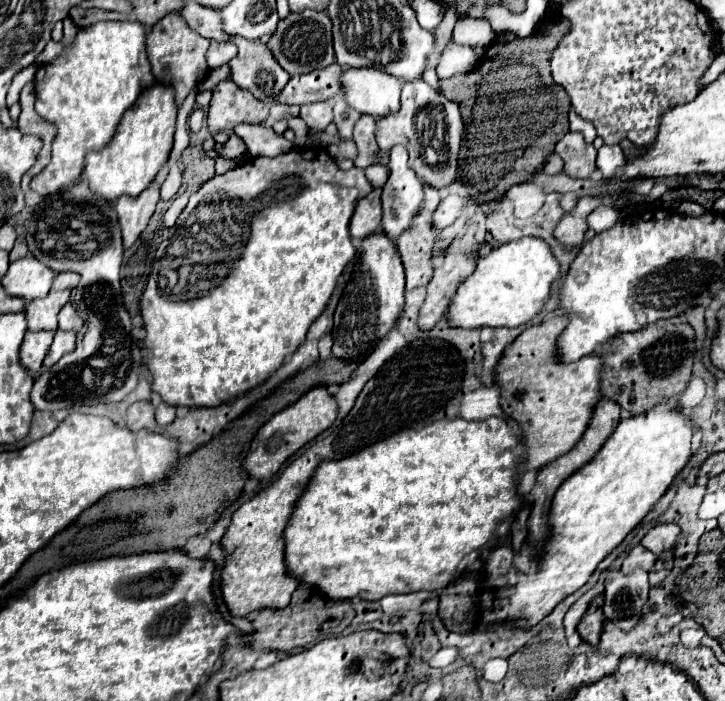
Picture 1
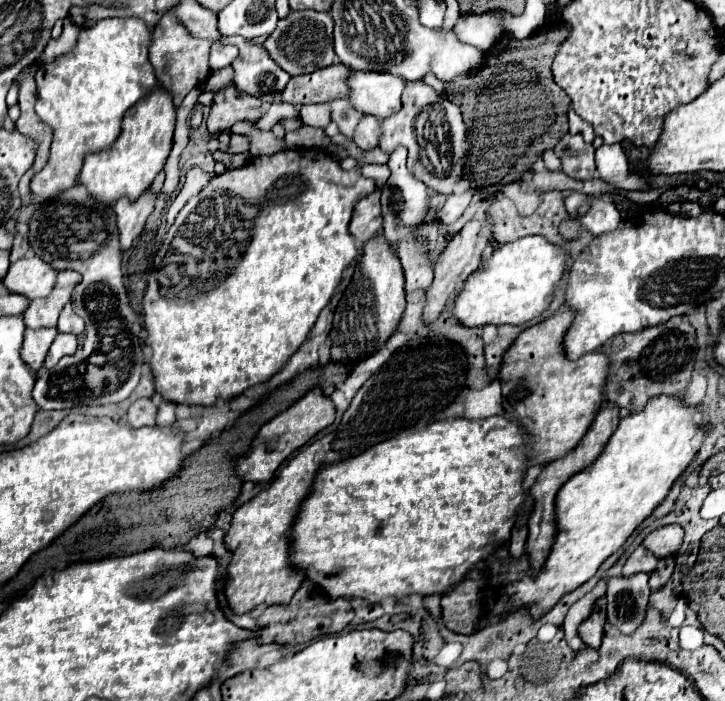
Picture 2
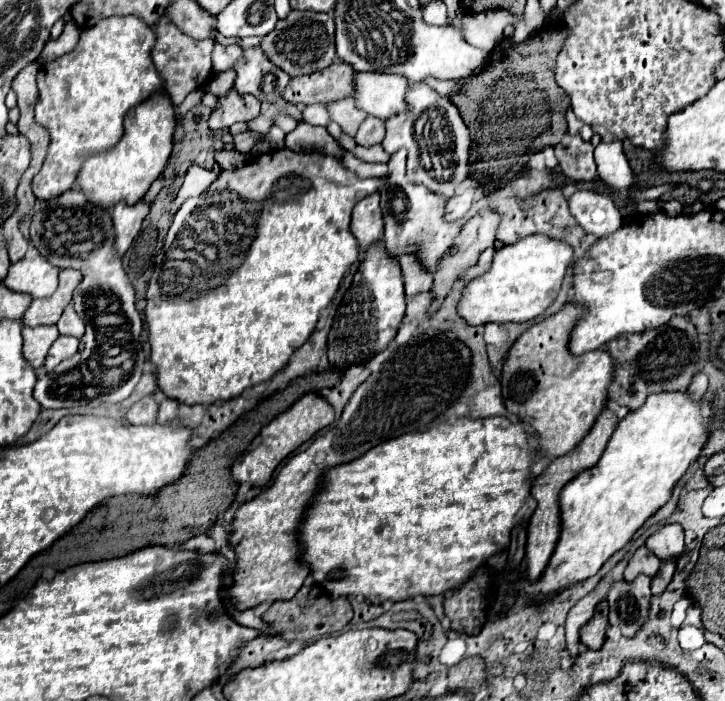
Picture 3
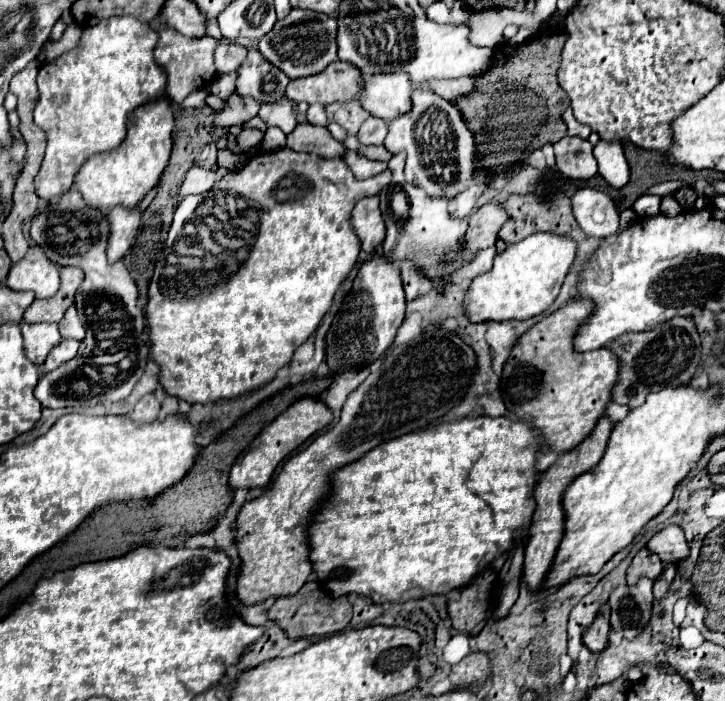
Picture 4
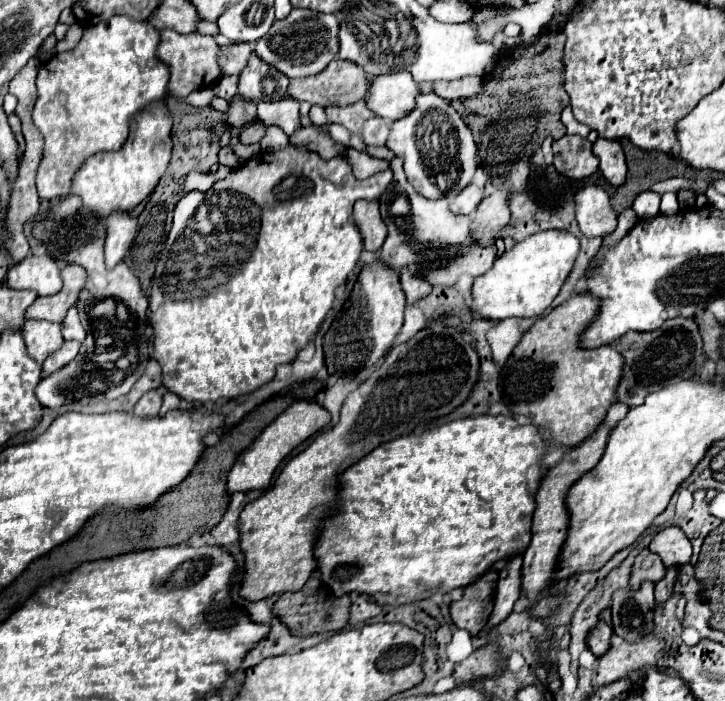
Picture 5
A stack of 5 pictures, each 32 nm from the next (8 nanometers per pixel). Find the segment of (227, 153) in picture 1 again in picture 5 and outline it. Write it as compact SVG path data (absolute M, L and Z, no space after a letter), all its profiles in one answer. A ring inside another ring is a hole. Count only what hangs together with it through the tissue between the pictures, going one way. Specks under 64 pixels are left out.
M260 120L260 122L256 122L256 124L252 124L252 126L248 126L248 128L242 130L240 142L242 144L256 144L256 142L260 142L264 138L266 130L268 130L268 126Z

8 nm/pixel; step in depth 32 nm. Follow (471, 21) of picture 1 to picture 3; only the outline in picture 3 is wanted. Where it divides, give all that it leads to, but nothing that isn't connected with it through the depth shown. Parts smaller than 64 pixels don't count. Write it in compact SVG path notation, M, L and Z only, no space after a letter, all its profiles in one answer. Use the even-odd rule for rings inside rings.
M488 10L482 14L468 14L462 18L460 26L466 30L466 40L472 46L492 50L502 40L502 30L508 24L522 22L524 14L512 14L508 10Z

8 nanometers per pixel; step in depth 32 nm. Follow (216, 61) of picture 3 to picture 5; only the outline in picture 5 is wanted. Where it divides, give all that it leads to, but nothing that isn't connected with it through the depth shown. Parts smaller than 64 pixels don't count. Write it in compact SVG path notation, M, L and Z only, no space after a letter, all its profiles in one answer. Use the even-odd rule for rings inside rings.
M226 44L220 46L220 66L226 76L232 76L240 70L244 70L244 64L248 64L248 56L252 54L250 44Z

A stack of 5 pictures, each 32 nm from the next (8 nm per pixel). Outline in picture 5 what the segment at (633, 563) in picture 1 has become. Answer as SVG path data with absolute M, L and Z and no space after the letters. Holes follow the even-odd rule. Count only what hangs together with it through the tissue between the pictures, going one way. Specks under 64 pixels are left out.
M642 550L642 552L636 556L636 562L634 562L630 586L632 586L632 588L640 588L640 584L642 584L644 580L660 582L664 576L666 576L666 566L662 564L662 560L660 560L656 554L652 554L650 550Z

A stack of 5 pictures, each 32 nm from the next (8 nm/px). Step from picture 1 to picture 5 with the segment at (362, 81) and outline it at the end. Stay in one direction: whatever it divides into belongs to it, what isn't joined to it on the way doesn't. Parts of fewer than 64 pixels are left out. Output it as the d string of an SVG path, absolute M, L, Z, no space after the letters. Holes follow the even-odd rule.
M394 72L372 78L372 86L364 100L376 116L394 122L412 112L420 92L420 84L412 80L410 72Z

